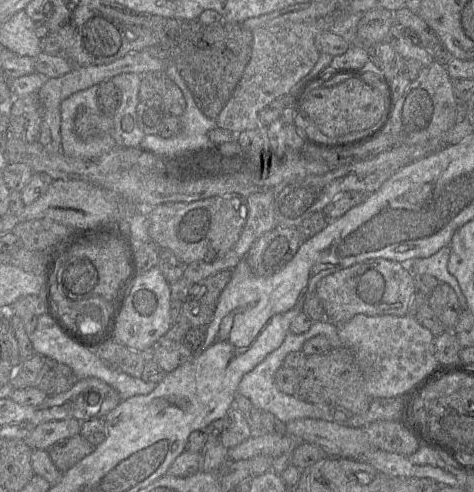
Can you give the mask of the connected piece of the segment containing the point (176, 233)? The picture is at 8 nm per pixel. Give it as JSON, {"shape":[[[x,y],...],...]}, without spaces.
{"shape":[[[213,196],[194,202],[160,204],[148,211],[150,239],[161,249],[169,249],[185,264],[210,262],[223,256],[238,241],[246,222],[247,198]]]}

